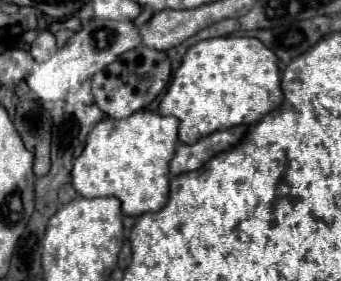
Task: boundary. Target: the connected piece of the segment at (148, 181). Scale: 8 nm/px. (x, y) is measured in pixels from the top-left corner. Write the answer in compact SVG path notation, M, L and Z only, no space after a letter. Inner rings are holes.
M139 110L129 118L101 120L87 136L87 144L81 156L73 164L73 186L85 198L115 196L123 202L123 212L127 216L141 216L145 212L161 210L169 200L169 162L177 146L179 120L175 116L161 116L151 110Z

